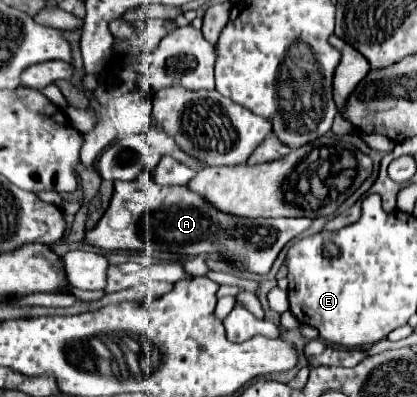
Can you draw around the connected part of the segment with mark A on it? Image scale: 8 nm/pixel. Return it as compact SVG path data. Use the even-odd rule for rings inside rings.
M142 172L138 180L132 182L116 182L114 184L114 196L112 202L98 222L94 230L88 230L84 240L88 244L94 244L102 250L138 250L144 254L150 252L176 252L186 256L200 256L210 252L224 252L228 260L240 264L246 270L252 270L256 274L266 274L278 252L284 248L286 242L290 242L294 236L302 234L306 228L310 228L312 218L234 218L228 214L222 214L214 210L210 204L206 204L198 194L190 192L186 186L158 186L152 180L152 172Z

